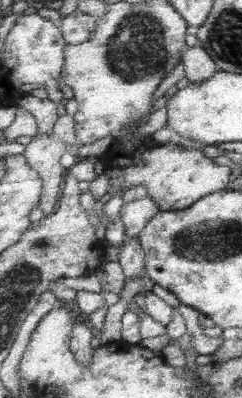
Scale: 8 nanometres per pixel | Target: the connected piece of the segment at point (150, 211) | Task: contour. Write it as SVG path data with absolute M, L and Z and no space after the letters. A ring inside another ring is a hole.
M144 197L121 207L121 222L126 226L127 237L137 237L160 211L157 201Z

